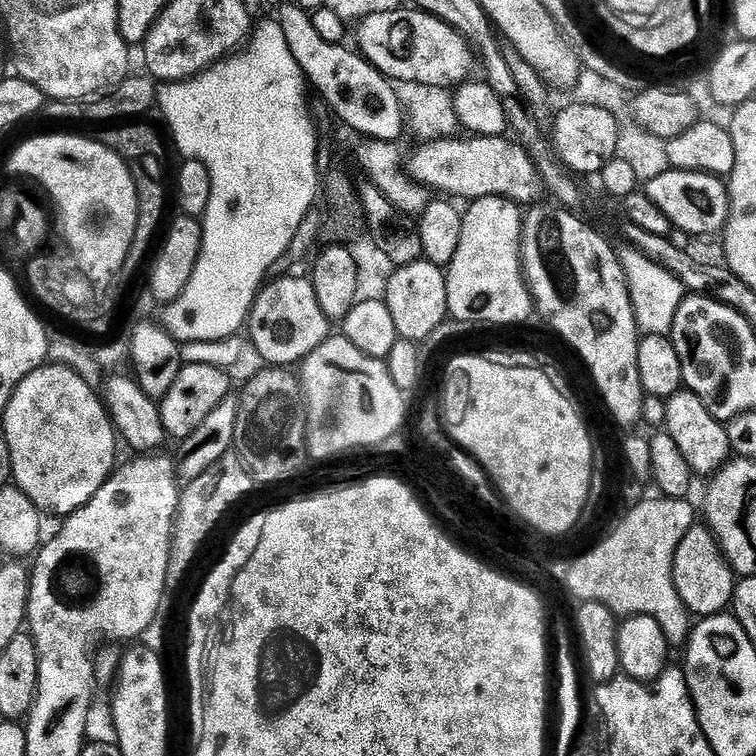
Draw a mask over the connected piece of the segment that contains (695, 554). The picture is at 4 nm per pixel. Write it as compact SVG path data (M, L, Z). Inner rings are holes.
M694 526L688 531L674 554L672 573L674 586L693 617L719 616L731 605L732 596L736 593L738 576L724 557L724 552L711 528Z

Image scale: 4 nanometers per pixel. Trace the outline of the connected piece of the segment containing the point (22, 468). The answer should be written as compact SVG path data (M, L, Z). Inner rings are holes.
M45 363L44 367L34 370L26 378L22 378L22 382L12 392L10 402L6 406L6 410L2 413L2 431L6 434L6 442L10 442L10 455L14 462L14 474L12 479L17 488L21 488L26 494L26 498L30 498L30 502L34 502L34 506L39 508L41 513L67 518L73 512L79 510L82 506L86 506L86 502L90 502L90 498L94 498L94 494L98 494L98 490L102 490L113 472L118 467L118 459L116 460L116 442L118 444L118 433L112 419L109 416L108 409L105 408L103 399L98 395L97 389L82 380L74 370L65 365Z

